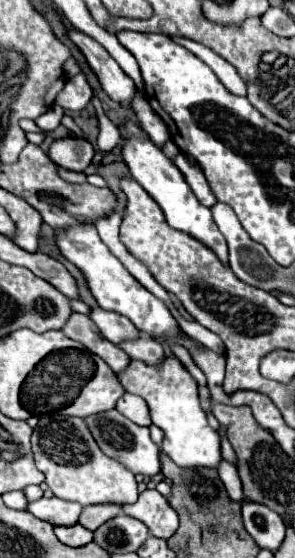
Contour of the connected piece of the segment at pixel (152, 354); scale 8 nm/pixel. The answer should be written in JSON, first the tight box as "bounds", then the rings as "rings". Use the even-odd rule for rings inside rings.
{"bounds":[119,335,165,365],"rings":[[[141,335],[137,339],[131,339],[131,341],[123,341],[119,345],[131,359],[139,359],[143,363],[151,363],[151,365],[159,365],[165,357],[163,353],[163,345],[157,343],[155,339],[149,339],[147,335]]]}

